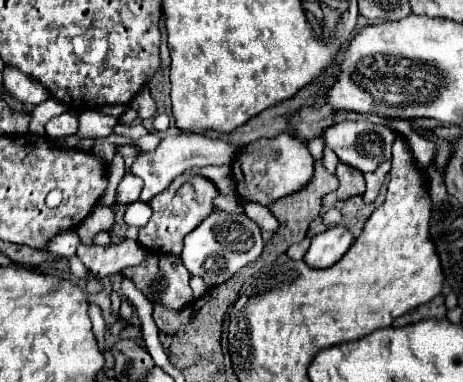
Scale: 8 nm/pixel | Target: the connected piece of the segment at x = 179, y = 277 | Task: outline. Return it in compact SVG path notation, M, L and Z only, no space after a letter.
M162 255L160 257L160 271L164 275L158 289L162 289L162 301L170 309L186 307L194 297L190 289L190 273L182 267L178 255Z

